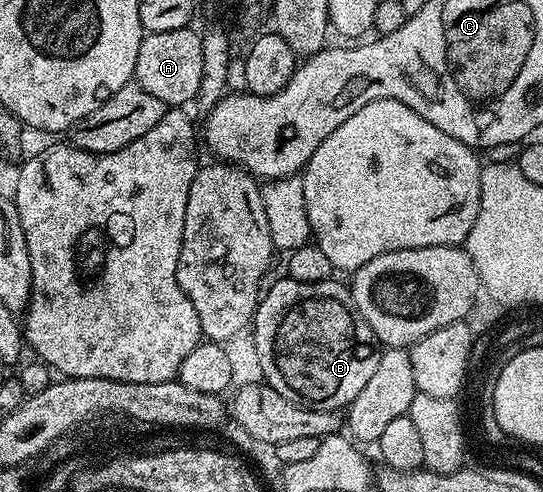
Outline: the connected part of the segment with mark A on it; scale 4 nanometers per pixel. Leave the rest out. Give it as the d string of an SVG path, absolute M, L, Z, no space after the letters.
M189 26L182 30L166 30L166 34L147 33L138 50L135 83L146 94L154 94L166 106L184 106L195 101L203 72L201 33Z

